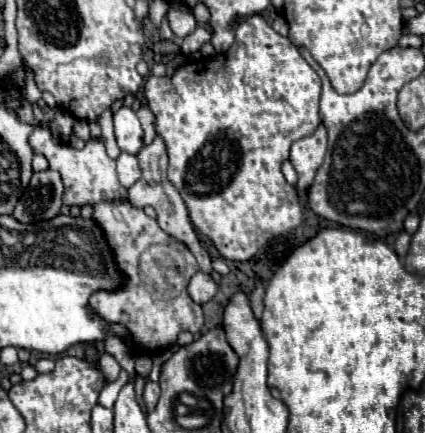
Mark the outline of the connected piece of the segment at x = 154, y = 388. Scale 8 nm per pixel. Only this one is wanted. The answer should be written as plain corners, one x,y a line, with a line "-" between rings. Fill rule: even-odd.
148,382
146,388
144,388
144,402
146,402
148,412
152,412
156,408
158,398
160,398
160,384
158,382

